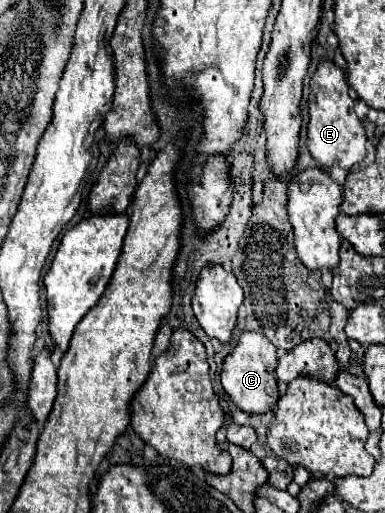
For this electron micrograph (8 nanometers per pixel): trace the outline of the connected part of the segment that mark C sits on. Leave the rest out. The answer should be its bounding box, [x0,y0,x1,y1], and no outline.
[220,332,280,414]

